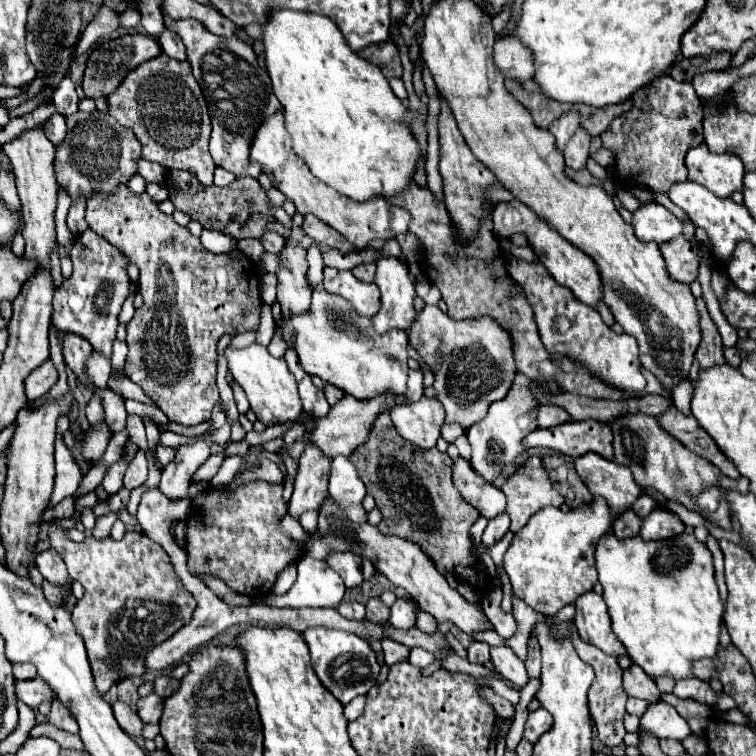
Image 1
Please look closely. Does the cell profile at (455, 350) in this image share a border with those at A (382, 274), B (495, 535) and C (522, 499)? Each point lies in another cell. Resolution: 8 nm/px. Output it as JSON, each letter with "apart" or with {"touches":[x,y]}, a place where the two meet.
{"A":{"touches":[413,323]},"B":"apart","C":"apart"}

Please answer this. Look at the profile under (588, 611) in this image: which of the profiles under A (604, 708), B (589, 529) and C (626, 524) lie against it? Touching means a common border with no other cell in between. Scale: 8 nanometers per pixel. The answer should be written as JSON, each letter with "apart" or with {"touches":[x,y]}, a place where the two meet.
{"A":{"touches":[592,644]},"B":{"touches":[582,594]},"C":"apart"}

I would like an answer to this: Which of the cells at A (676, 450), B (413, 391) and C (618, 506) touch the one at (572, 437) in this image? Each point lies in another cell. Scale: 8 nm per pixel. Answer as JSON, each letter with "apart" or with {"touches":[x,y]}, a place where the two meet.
{"A":{"touches":[612,440]},"B":"apart","C":{"touches":[594,452]}}

